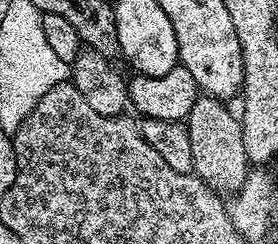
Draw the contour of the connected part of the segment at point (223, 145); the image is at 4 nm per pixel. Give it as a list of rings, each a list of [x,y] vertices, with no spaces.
[[[200,94],[199,99],[193,101],[193,109],[189,109],[185,120],[189,129],[189,142],[193,148],[194,174],[220,197],[234,196],[243,187],[249,174],[243,124],[236,112],[234,115],[227,107],[230,106],[224,100]]]

